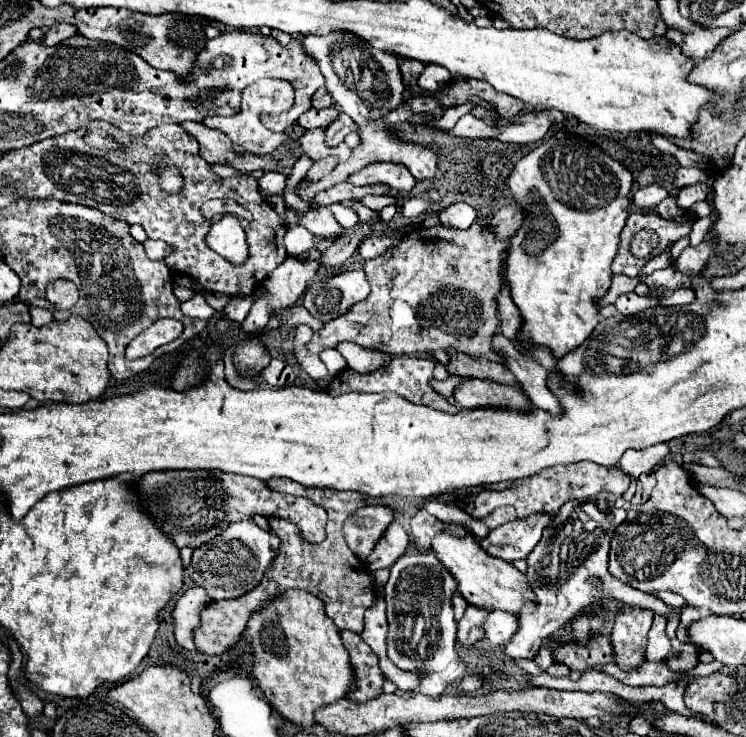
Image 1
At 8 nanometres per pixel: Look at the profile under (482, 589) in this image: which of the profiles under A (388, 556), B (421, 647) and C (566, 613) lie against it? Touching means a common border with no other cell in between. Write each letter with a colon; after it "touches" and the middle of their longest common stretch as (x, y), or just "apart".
A: apart
B: touches (446, 569)
C: touches (532, 592)

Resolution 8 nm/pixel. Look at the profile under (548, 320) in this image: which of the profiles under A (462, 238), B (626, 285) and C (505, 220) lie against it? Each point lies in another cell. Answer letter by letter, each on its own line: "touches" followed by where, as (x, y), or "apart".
A: touches (506, 253)
B: touches (606, 293)
C: touches (523, 220)

